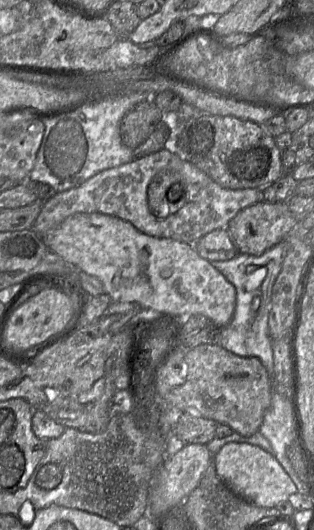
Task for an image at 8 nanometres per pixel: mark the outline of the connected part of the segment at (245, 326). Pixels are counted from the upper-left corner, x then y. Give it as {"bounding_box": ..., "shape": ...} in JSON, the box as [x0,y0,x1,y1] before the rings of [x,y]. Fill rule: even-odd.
{"bounding_box":[212,240,285,377],"shape":[[[284,240],[260,255],[238,253],[227,261],[212,261],[217,269],[235,288],[236,306],[232,320],[221,328],[219,345],[242,357],[256,357],[273,377],[273,347],[269,335],[268,319],[272,288],[278,277],[285,257]]]}

